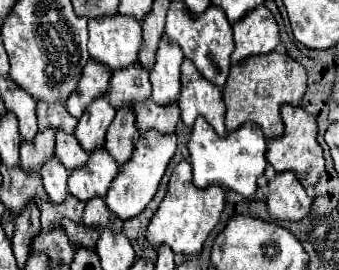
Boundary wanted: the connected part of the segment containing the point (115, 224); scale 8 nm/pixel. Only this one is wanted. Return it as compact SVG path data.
M103 199L87 201L85 215L83 215L83 225L85 227L97 227L97 229L111 227L115 233L119 233L121 227L123 227L123 223L117 217L113 217L113 213L109 213L109 209L105 209Z

